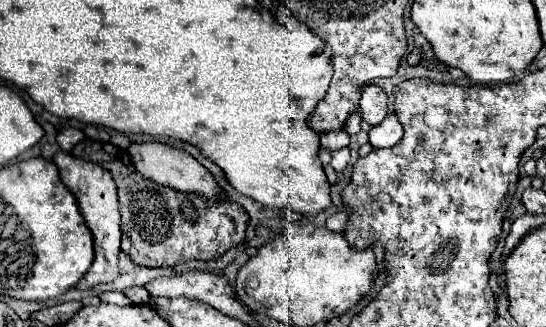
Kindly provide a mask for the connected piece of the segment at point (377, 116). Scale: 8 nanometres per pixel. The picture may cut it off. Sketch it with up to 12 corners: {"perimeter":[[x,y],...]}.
{"perimeter":[[378,86],[362,92],[362,120],[376,126],[388,114],[388,96]]}

